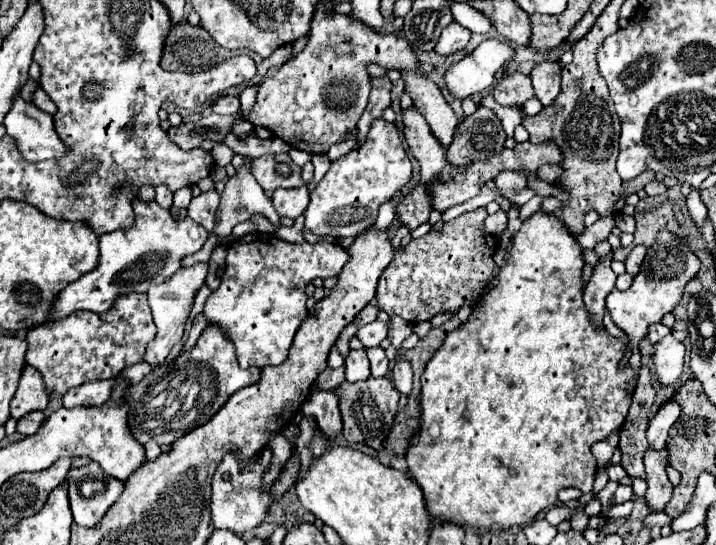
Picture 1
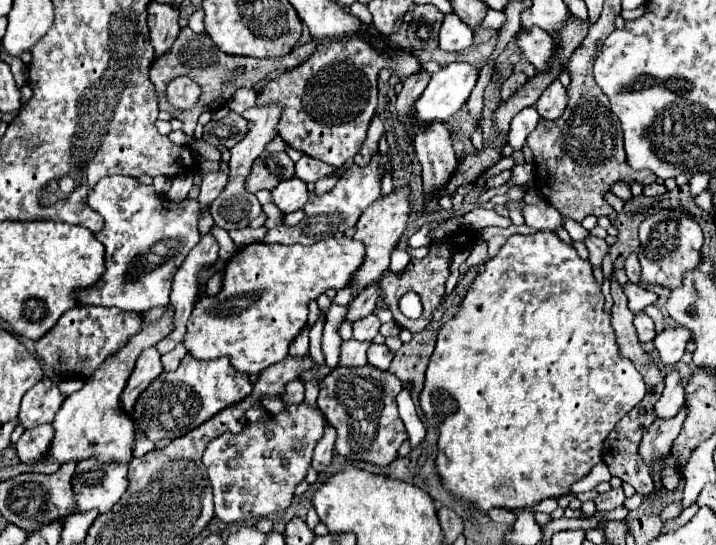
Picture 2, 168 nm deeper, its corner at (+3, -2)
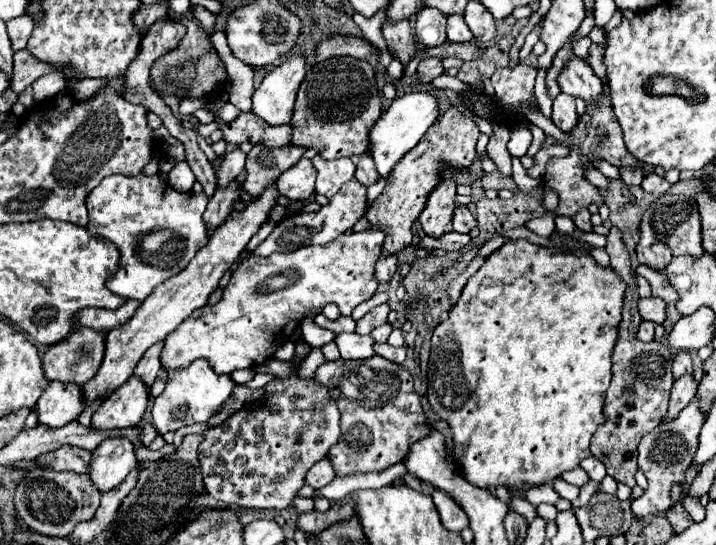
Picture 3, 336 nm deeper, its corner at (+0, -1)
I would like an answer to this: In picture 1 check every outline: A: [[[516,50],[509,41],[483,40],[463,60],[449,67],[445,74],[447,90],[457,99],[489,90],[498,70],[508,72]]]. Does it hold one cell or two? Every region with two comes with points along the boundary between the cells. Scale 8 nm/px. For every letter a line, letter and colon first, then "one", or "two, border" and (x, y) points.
A: one

